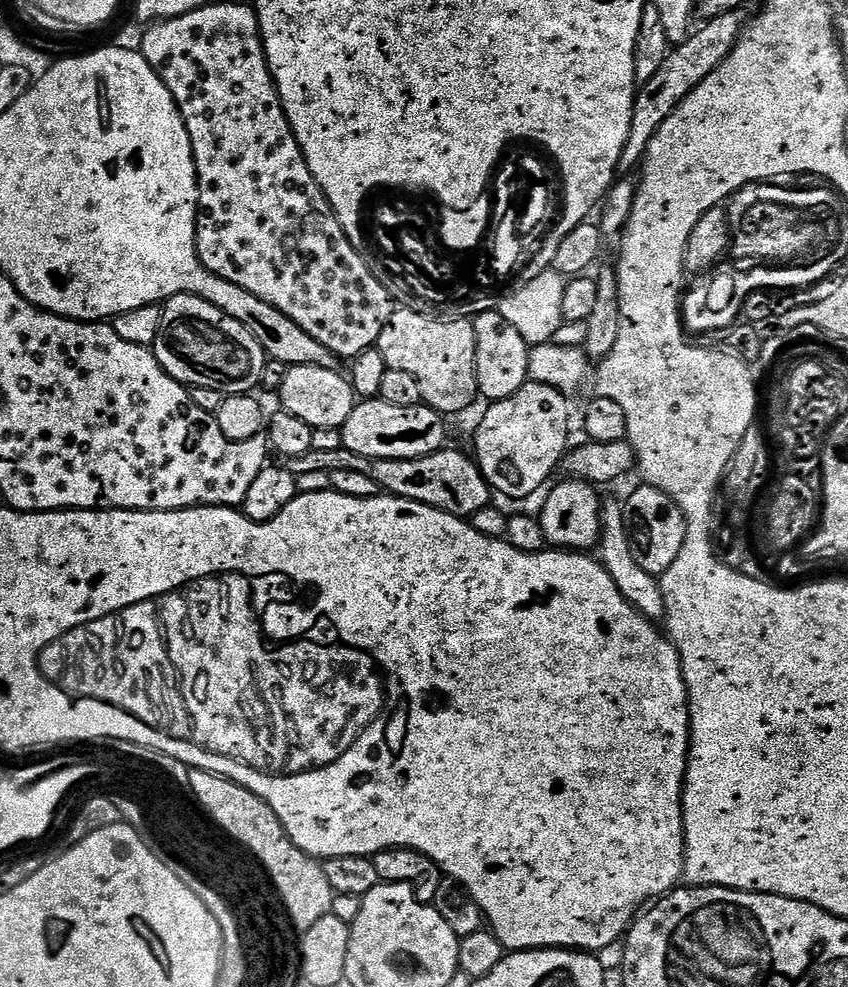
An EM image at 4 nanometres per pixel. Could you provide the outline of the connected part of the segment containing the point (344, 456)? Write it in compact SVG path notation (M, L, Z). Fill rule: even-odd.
M345 448L318 450L307 452L302 458L290 458L286 461L286 467L290 474L297 477L315 472L331 474L338 470L354 470L365 478L370 478L389 496L417 500L431 508L441 508L451 516L470 518L478 514L478 510L487 508L493 503L494 493L488 487L486 478L471 455L463 456L460 452L448 451L441 450L411 460L410 458L362 458Z

